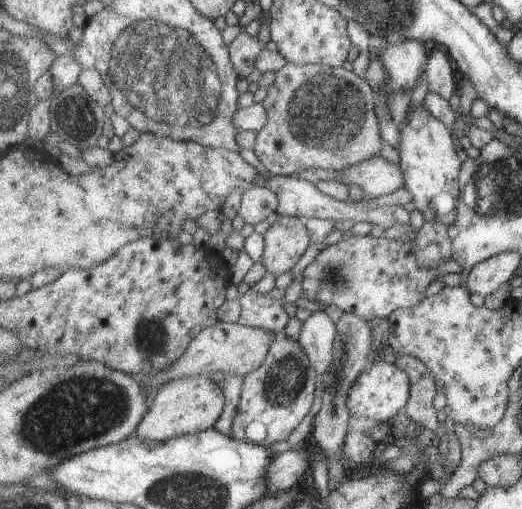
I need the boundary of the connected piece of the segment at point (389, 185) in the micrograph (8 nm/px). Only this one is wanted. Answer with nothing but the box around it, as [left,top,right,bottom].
[339,155,406,200]

